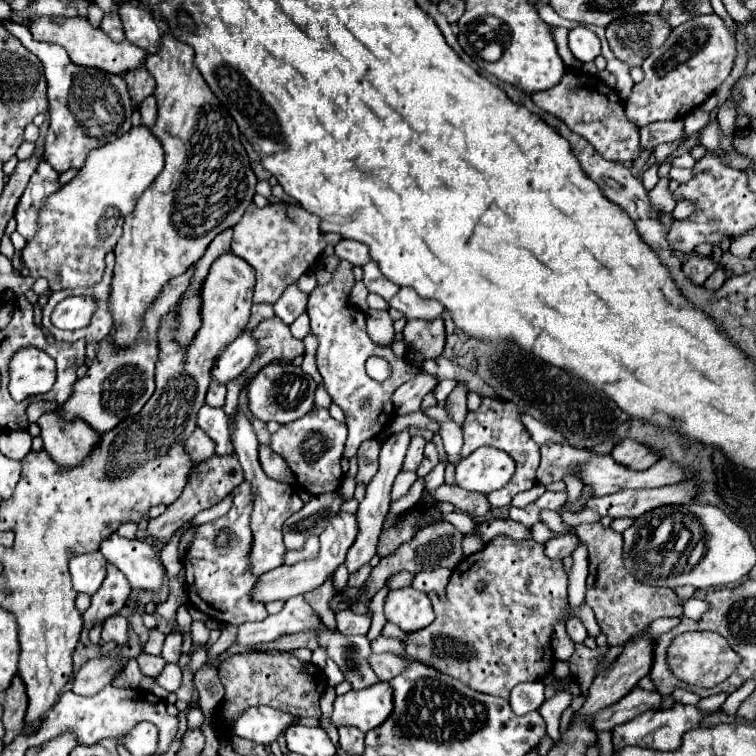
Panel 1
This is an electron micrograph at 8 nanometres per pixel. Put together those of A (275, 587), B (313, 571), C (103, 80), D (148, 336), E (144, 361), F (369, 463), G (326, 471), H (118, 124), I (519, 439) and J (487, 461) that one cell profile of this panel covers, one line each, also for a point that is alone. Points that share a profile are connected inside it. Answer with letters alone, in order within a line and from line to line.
A B
C H
D E
F
G
I
J

